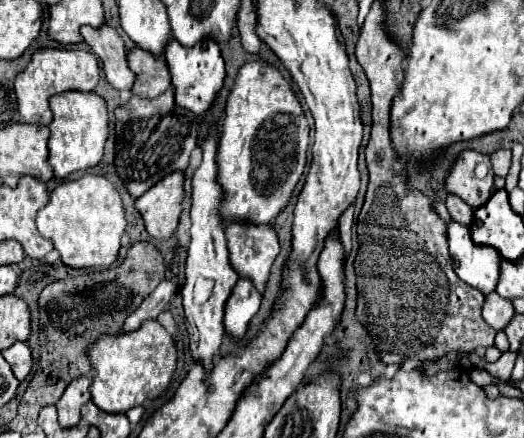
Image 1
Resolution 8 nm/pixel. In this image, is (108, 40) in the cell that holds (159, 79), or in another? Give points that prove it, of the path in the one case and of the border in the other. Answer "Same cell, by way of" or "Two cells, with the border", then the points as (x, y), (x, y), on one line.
Two cells, with the border (127, 51), (126, 59), (129, 68), (135, 73), (135, 81), (130, 91)

